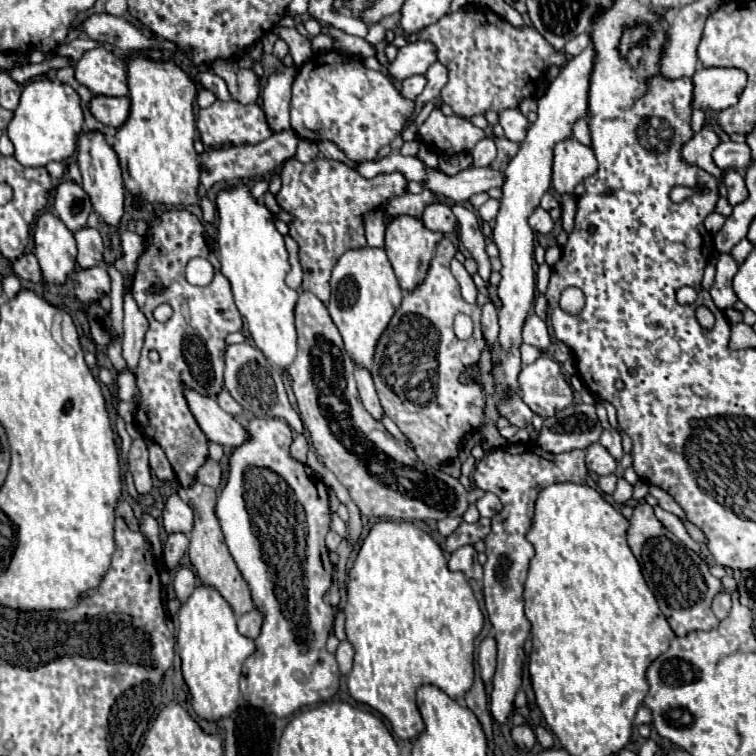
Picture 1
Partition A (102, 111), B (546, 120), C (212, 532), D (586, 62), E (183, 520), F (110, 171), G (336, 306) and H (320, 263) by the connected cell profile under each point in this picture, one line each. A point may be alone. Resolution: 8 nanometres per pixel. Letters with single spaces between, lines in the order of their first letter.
A
B D
C
E
F
G
H

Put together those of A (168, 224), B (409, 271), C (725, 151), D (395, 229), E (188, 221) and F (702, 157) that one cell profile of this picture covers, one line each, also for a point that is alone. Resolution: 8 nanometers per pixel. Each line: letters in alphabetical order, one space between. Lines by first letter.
A E
B D
C
F

